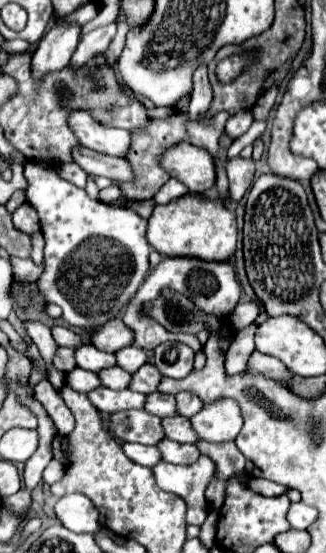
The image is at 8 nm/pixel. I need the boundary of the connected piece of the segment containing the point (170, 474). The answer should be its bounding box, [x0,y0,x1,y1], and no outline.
[153,456,215,526]

